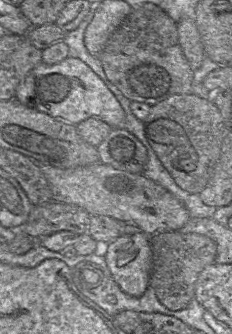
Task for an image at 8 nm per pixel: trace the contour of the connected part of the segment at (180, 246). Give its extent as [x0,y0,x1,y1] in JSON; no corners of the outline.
[149,230,216,311]

